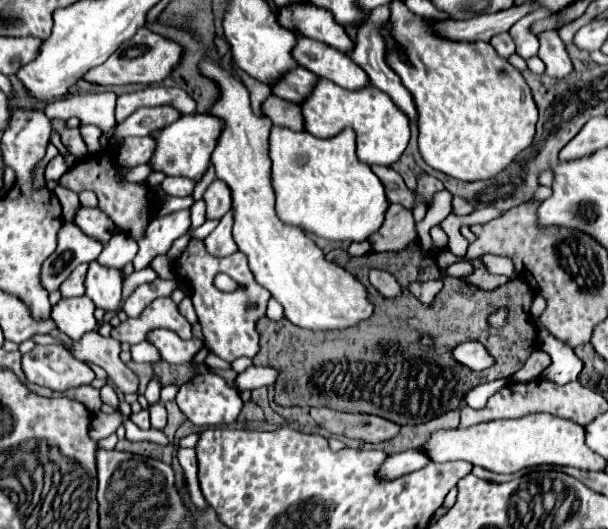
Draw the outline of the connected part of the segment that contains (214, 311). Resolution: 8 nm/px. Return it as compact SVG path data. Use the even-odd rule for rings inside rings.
M190 240L186 250L182 252L182 256L174 260L174 272L176 272L178 280L190 284L190 298L192 298L194 310L198 314L206 346L226 362L234 362L240 356L254 358L256 352L258 352L256 322L266 314L270 292L254 282L254 276L248 268L248 262L246 262L244 254L234 252L230 256L218 258L218 256L208 254L208 250L204 246L204 240ZM218 272L228 274L232 280L236 280L238 284L244 284L246 288L238 288L234 292L218 290L212 284L212 280ZM248 302L256 302L258 308L248 310Z

